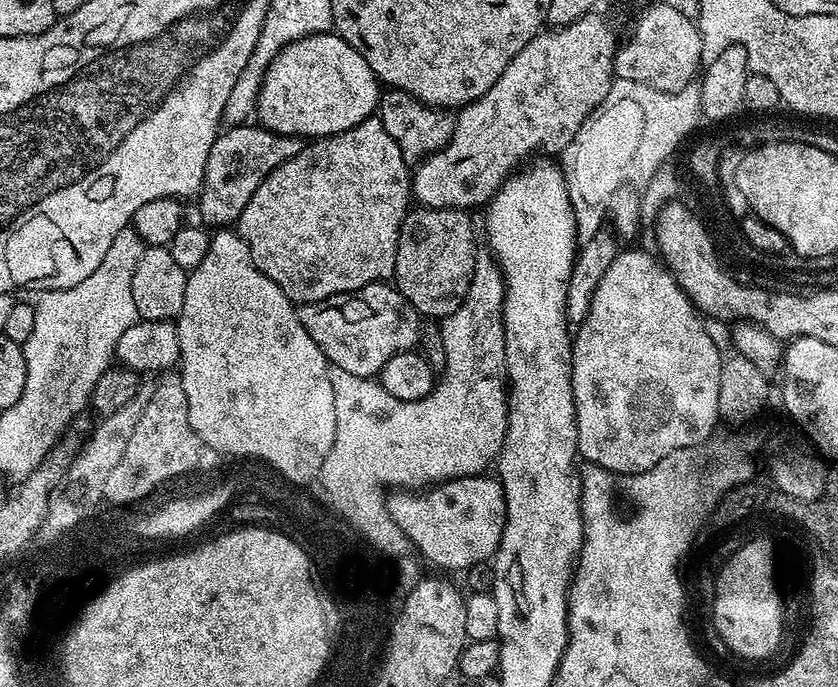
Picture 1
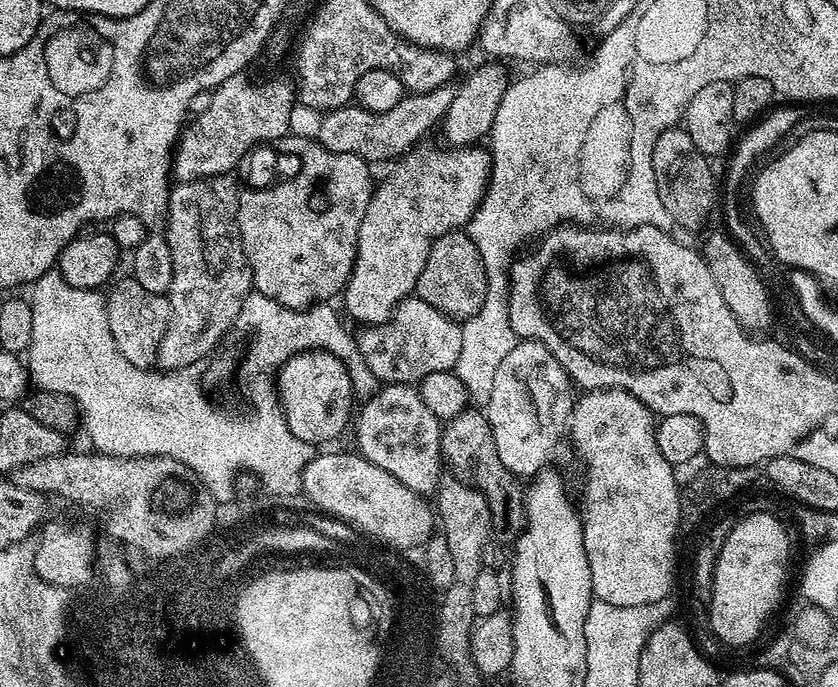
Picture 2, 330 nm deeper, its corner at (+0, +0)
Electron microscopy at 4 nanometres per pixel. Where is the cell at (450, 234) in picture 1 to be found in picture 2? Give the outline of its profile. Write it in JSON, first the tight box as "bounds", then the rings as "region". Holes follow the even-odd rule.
{"bounds":[414,230,488,322],"region":[[[457,230],[439,237],[430,246],[429,257],[418,275],[414,292],[422,302],[430,302],[434,310],[446,314],[451,320],[463,322],[482,310],[487,289],[488,271],[482,266],[482,258],[474,242],[467,231]]]}

